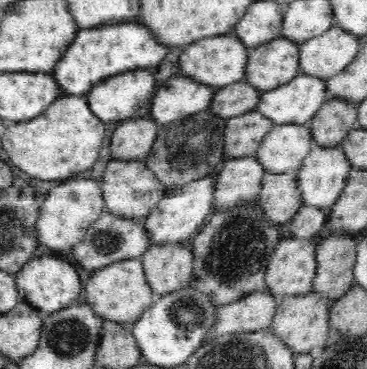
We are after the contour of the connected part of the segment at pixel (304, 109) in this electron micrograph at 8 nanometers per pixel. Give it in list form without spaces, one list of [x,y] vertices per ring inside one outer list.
[[[299,74],[289,83],[261,91],[255,110],[274,124],[309,124],[326,102],[326,81]]]

